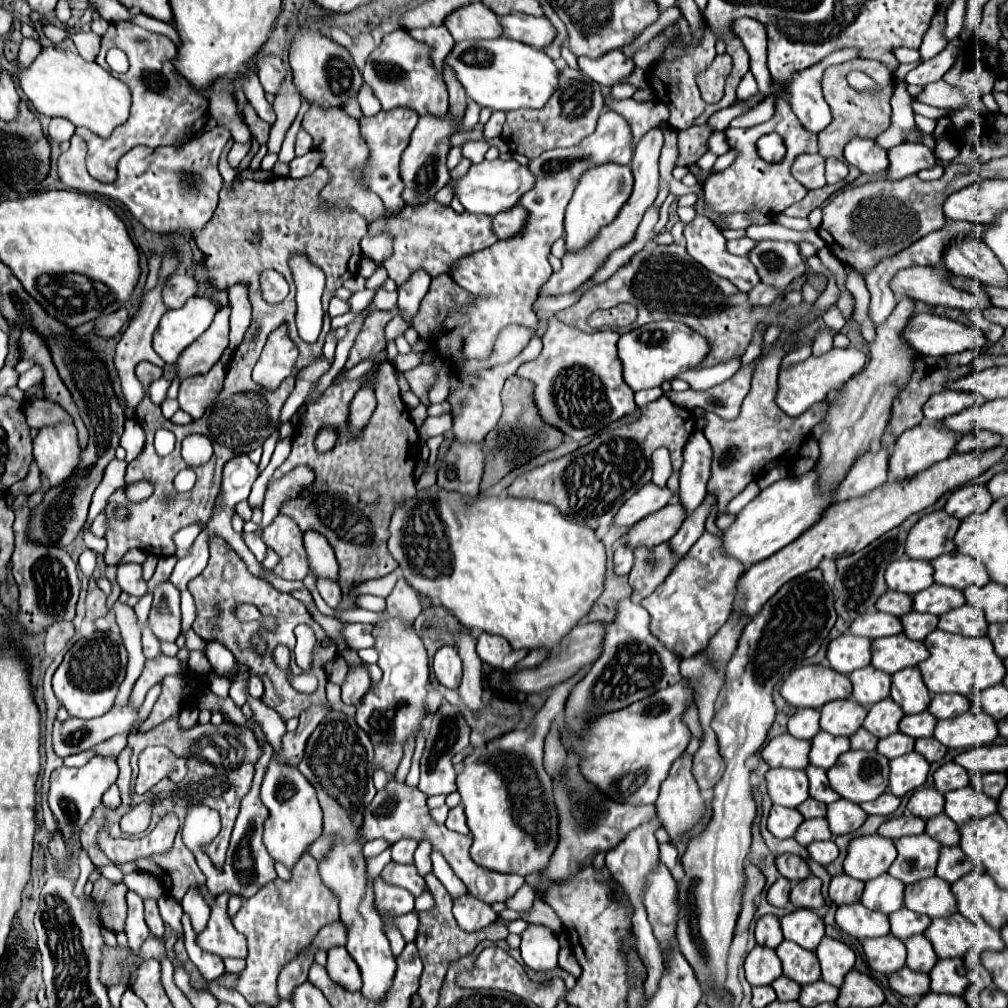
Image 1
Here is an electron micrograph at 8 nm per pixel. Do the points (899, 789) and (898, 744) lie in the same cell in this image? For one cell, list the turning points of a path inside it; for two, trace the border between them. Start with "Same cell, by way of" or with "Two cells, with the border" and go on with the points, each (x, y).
Two cells, with the border (889, 760), (895, 759), (896, 757), (901, 757), (902, 755), (906, 755), (906, 753), (911, 753), (915, 750)

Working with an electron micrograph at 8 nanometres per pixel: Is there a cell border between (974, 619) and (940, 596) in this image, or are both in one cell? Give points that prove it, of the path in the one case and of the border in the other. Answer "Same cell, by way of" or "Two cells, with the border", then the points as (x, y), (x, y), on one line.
Two cells, with the border (939, 616), (943, 615), (944, 613), (948, 613), (948, 611), (951, 611), (952, 609), (957, 609), (958, 607), (965, 605), (967, 602)

